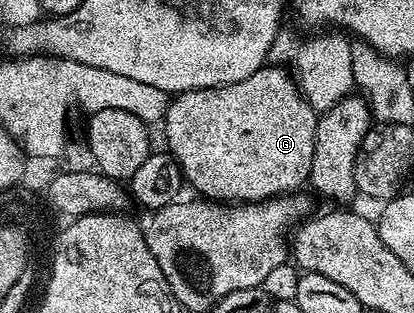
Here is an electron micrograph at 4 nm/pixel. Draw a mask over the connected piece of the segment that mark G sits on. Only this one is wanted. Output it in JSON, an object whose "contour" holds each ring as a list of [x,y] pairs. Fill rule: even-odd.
{"contour":[[[264,65],[244,81],[184,91],[171,98],[164,118],[165,146],[180,165],[183,180],[189,186],[191,183],[199,196],[227,205],[259,203],[261,199],[301,192],[309,184],[318,116],[285,66]]]}

